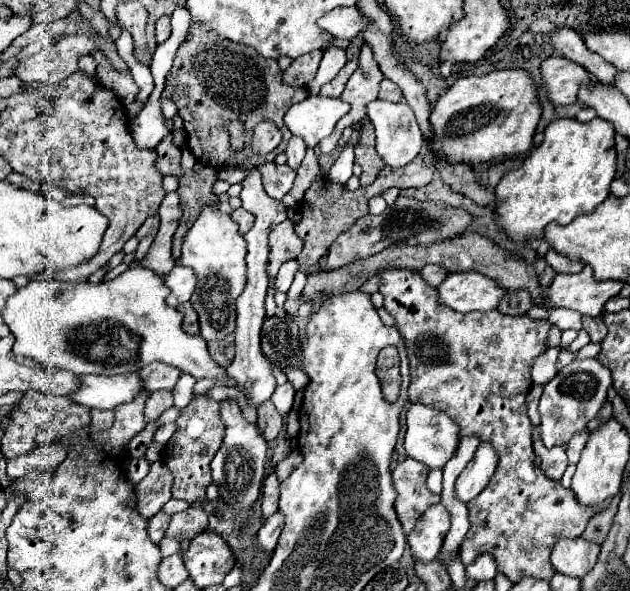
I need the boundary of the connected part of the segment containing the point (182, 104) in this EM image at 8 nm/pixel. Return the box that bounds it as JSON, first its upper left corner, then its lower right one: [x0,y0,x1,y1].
[164,21,306,169]

